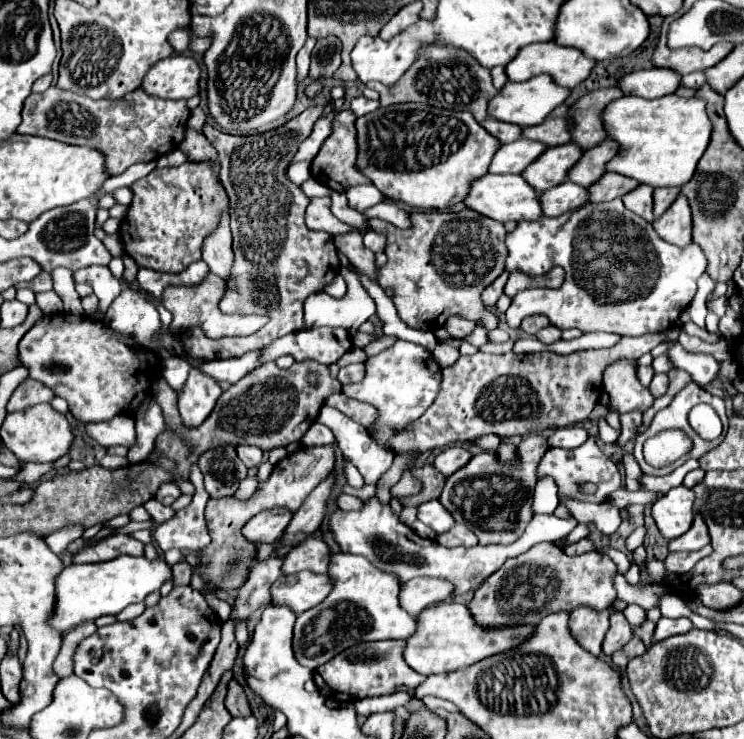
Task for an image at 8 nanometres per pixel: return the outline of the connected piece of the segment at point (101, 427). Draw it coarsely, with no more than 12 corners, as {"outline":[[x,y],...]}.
{"outline":[[132,417],[86,423],[86,435],[104,447],[130,447]]}

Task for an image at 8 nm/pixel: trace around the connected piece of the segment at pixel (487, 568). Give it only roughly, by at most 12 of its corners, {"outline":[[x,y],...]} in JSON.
{"outline":[[378,499],[330,519],[342,551],[400,581],[478,589],[508,557],[566,537],[570,515],[534,515],[510,545],[442,547]]}

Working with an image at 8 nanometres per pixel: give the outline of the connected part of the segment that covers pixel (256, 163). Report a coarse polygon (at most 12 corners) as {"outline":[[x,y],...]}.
{"outline":[[326,105],[278,129],[204,123],[230,197],[222,313],[268,315],[244,351],[304,329],[340,273],[286,171]]}

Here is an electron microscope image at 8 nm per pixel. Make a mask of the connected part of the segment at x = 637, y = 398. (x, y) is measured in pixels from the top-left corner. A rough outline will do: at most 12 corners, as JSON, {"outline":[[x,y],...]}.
{"outline":[[636,361],[604,369],[612,411],[645,411],[654,403],[636,377]]}

